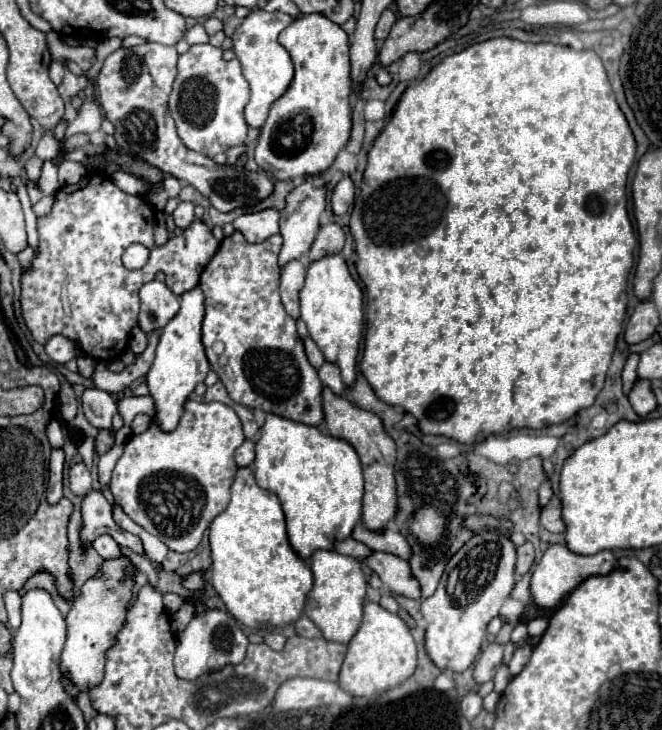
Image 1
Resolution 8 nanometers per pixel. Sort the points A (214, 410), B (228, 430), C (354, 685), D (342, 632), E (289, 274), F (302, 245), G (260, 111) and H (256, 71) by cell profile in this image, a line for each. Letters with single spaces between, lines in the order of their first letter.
A B
C
D
E
F
G H

